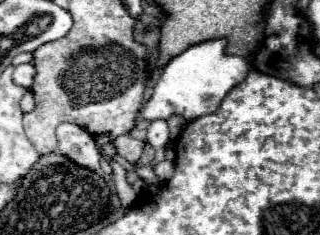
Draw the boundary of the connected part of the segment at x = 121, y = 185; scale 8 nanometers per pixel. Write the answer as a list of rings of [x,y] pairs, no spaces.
[[[112,163],[112,169],[114,169],[112,175],[114,175],[115,189],[122,205],[126,207],[133,205],[138,198],[138,194],[127,182],[126,169],[119,163]]]

